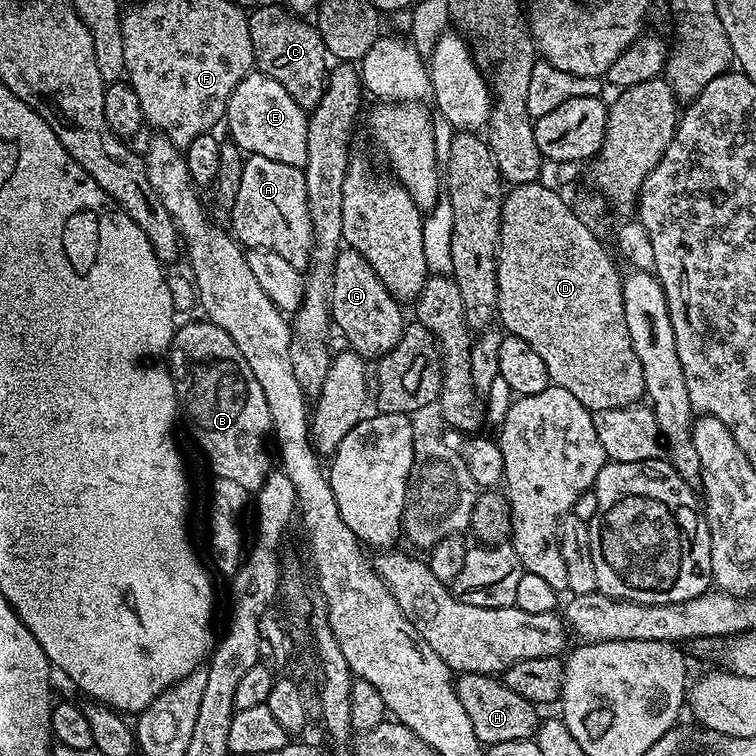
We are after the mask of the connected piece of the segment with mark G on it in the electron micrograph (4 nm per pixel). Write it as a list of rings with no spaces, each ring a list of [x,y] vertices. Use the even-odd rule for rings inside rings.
[[[345,247],[336,256],[333,266],[333,290],[331,292],[331,323],[342,332],[351,351],[363,356],[365,361],[372,362],[384,356],[398,342],[404,333],[406,317],[401,301],[396,300],[382,286],[378,274],[374,274],[374,266],[366,262],[357,251]]]

